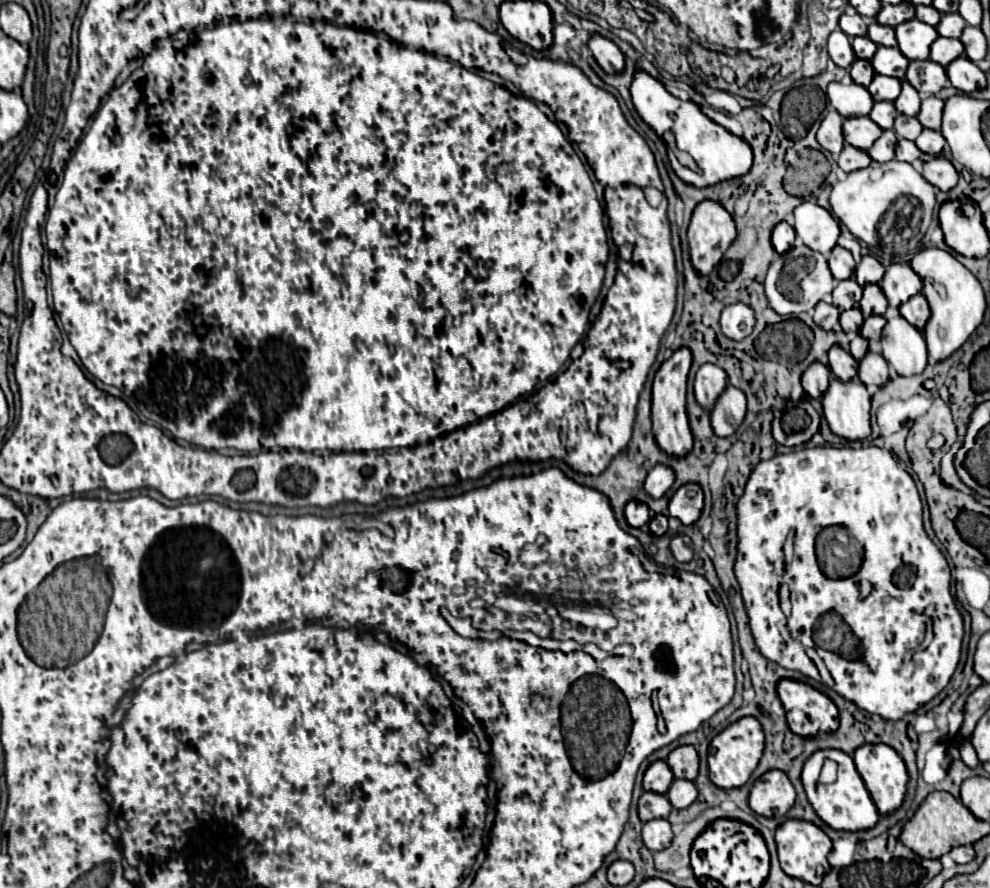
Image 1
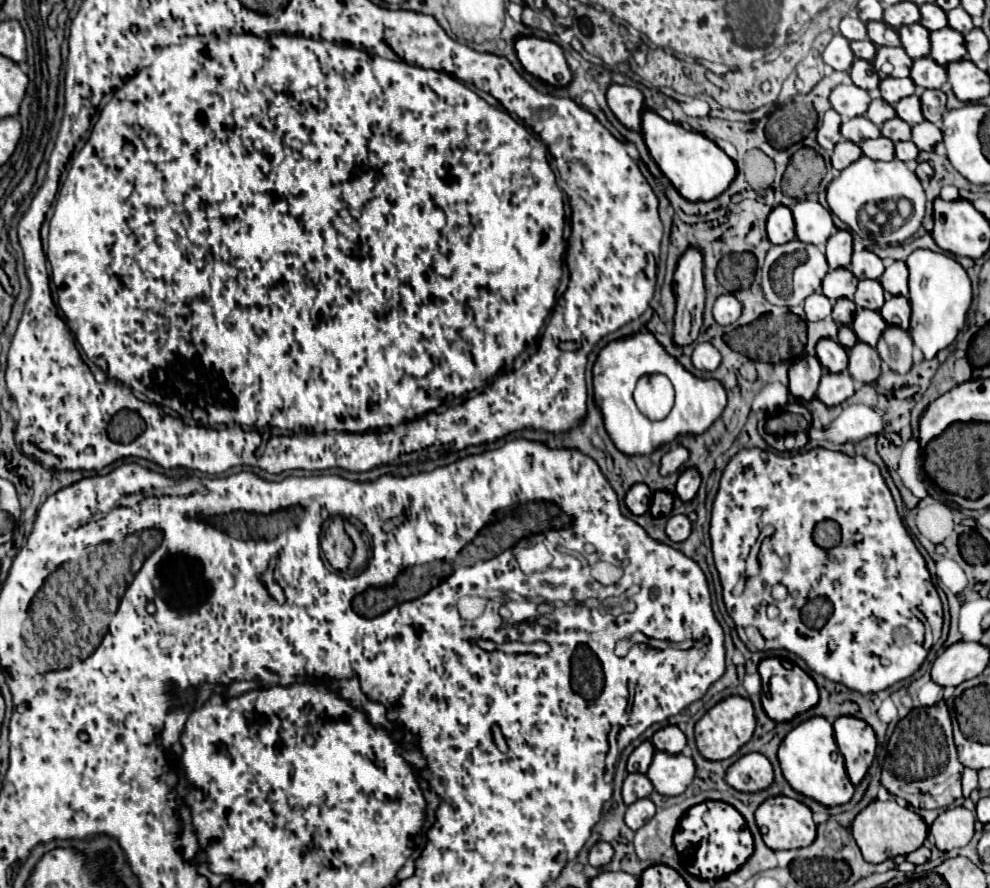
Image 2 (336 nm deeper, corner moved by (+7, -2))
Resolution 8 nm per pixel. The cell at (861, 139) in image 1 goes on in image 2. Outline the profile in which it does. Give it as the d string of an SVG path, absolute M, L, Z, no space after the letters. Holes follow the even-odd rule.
M854 117L854 119L844 119L842 121L842 137L860 145L866 139L876 139L880 137L880 127L874 125L866 117Z

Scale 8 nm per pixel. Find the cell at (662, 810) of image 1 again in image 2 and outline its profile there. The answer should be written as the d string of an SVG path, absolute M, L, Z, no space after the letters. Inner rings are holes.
M630 773L622 785L622 797L624 797L626 805L632 805L638 799L650 797L652 791L654 791L654 787L652 787L650 779L640 773Z

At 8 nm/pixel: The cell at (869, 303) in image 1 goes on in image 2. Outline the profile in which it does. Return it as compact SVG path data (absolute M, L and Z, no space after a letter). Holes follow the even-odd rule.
M868 279L860 281L858 289L856 289L856 295L854 295L854 303L858 307L878 311L884 305L884 289L882 289L882 285L878 281L868 281Z

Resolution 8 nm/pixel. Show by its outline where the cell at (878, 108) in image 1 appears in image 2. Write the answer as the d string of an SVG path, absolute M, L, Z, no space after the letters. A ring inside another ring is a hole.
M878 97L878 99L872 99L872 103L870 103L868 111L866 111L866 117L880 127L884 121L896 117L896 111L894 111L892 105L888 105L884 99Z

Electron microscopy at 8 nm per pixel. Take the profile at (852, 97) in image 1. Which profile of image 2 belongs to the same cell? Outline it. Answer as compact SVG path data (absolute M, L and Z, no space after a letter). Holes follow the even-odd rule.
M838 85L830 93L832 109L836 109L842 117L858 117L864 115L870 105L868 91L856 87L856 85Z

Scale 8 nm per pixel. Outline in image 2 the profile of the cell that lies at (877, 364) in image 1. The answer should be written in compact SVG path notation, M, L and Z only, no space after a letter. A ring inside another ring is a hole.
M862 341L848 349L848 359L848 373L858 383L874 383L881 374L882 360L878 357L878 351L870 345L864 345Z

